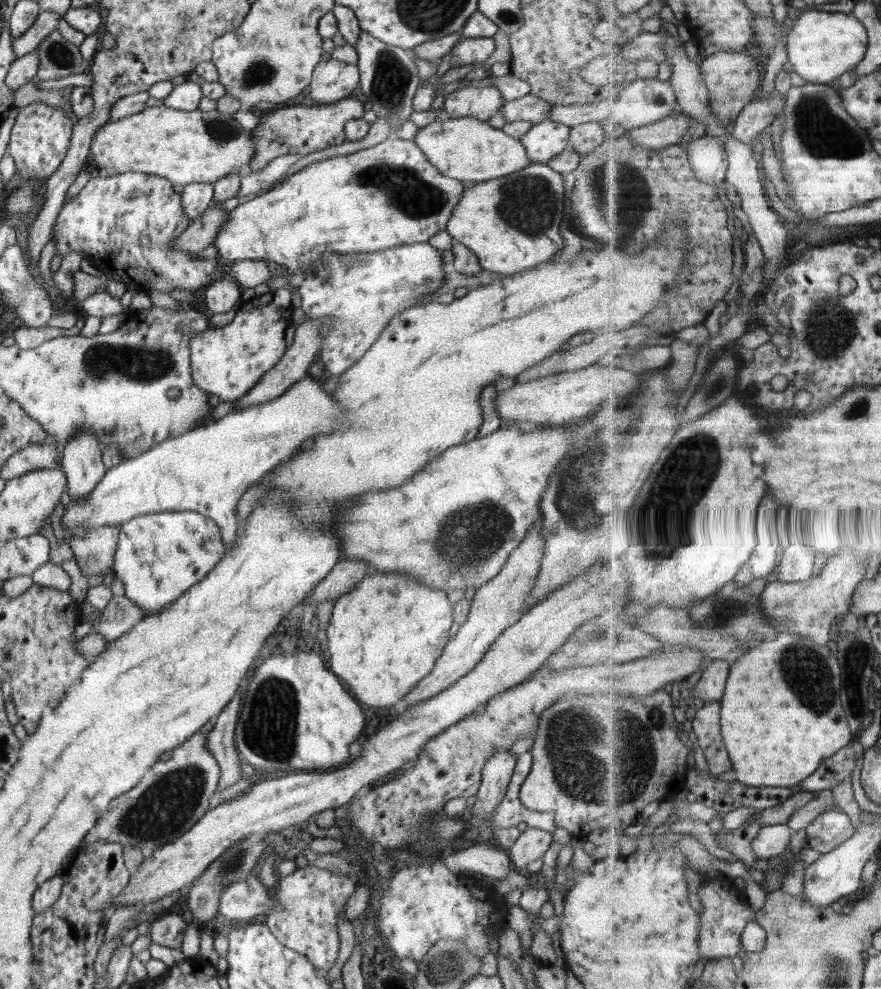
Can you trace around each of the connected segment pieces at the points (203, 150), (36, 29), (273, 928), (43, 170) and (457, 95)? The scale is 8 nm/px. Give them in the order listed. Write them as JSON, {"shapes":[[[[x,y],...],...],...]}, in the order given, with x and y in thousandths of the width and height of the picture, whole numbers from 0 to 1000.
{"shapes":[[[[188,106],[165,108],[157,115],[136,119],[129,123],[118,124],[106,138],[100,166],[103,180],[138,176],[143,174],[162,174],[190,180],[196,187],[211,188],[216,185],[238,185],[254,180],[263,173],[281,173],[281,166],[288,156],[288,145],[284,132],[278,131],[266,121],[264,116],[247,111],[211,113]]],[[[44,11],[41,22],[23,38],[15,38],[17,61],[30,57],[33,53],[41,52],[44,44],[65,29],[67,14],[57,11]]],[[[347,875],[346,877],[338,877],[334,882],[326,885],[325,887],[316,887],[316,890],[312,895],[309,895],[309,905],[312,907],[313,911],[316,911],[316,918],[313,918],[313,922],[309,922],[306,926],[303,928],[303,935],[305,936],[306,942],[311,944],[311,946],[318,951],[318,954],[330,959],[338,963],[338,965],[344,965],[359,979],[363,981],[375,981],[379,975],[381,975],[381,969],[384,969],[384,960],[386,957],[386,948],[384,947],[384,934],[381,931],[384,930],[384,924],[392,923],[393,913],[395,912],[395,908],[400,906],[402,900],[404,900],[405,889],[402,886],[389,885],[386,886],[385,883],[372,881],[370,879],[363,879],[359,876]]],[[[37,103],[23,110],[12,129],[8,148],[9,156],[17,162],[27,182],[52,182],[73,162],[79,148],[83,125],[74,114],[49,103]]],[[[529,87],[506,95],[504,101],[504,118],[516,120],[538,118],[546,122],[554,120],[572,107],[570,95],[561,87]]]]}

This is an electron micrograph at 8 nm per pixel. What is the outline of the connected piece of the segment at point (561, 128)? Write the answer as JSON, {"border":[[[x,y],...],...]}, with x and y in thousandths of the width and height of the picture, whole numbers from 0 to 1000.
{"border":[[[623,119],[605,125],[599,133],[590,140],[599,160],[606,165],[620,167],[625,160],[647,149],[647,130],[647,127]]]}

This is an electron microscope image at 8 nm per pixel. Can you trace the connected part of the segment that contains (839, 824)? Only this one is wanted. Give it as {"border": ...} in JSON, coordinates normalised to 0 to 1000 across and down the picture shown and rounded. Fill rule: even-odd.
{"border":[[[944,819],[916,836],[916,849],[922,858],[939,865],[965,850],[975,838],[965,823]]]}

